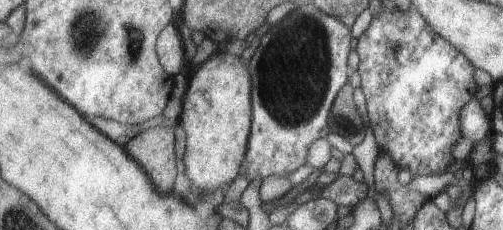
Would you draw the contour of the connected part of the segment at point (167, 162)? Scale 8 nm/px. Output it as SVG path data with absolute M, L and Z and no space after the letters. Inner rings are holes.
M161 124L139 133L126 146L147 169L158 190L174 193L179 178L178 131L176 126Z

